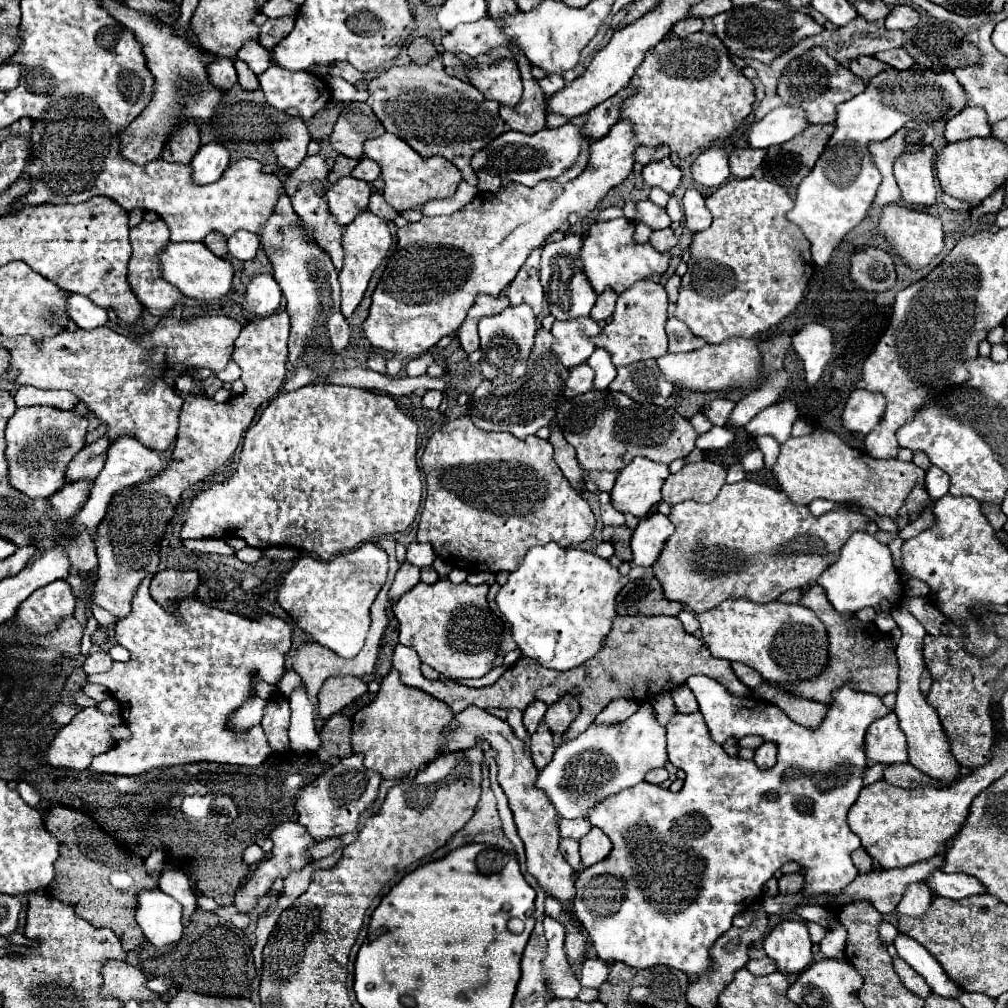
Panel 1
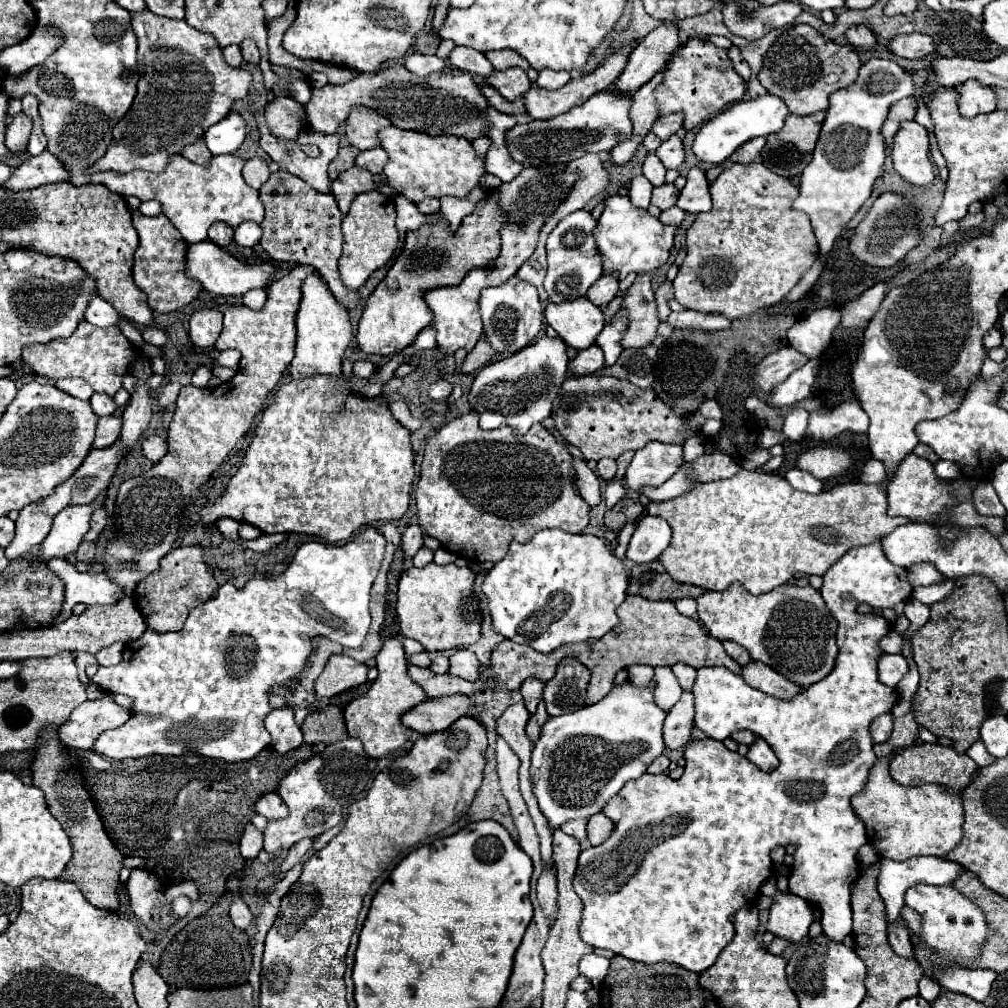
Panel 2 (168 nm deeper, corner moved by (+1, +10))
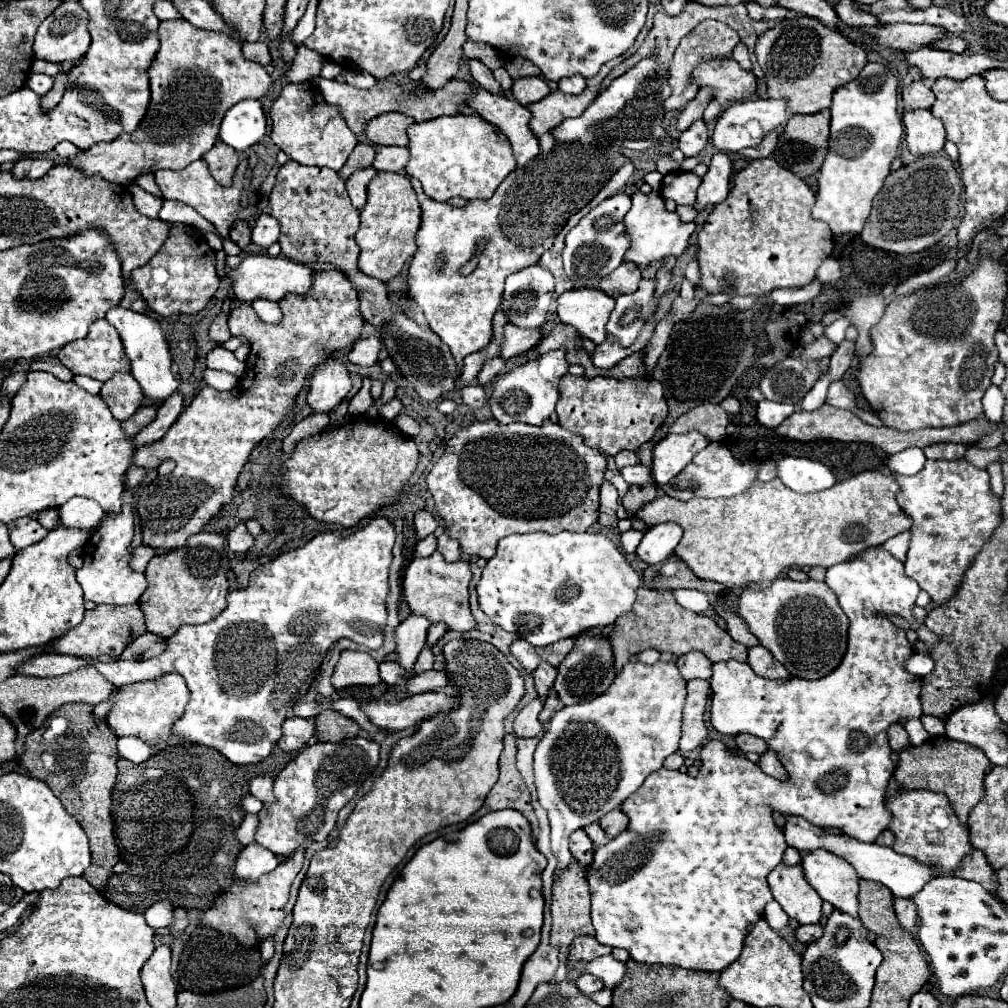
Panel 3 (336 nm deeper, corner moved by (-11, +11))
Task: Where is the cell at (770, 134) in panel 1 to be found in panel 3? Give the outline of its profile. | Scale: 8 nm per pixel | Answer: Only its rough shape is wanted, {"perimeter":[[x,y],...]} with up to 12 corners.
{"perimeter":[[786,100],[736,102],[716,120],[722,152],[758,146],[788,122]]}

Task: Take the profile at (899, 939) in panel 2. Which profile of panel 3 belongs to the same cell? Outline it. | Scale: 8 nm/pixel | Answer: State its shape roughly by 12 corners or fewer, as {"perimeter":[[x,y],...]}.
{"perimeter":[[894,900],[900,926],[916,932],[916,906],[912,900]]}

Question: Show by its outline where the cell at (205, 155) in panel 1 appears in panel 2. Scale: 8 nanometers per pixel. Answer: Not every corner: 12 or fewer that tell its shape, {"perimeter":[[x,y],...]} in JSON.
{"perimeter":[[230,111],[204,133],[214,155],[234,153],[246,139],[242,115]]}

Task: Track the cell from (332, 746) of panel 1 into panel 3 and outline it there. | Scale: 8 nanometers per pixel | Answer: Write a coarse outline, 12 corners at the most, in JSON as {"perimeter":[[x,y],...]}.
{"perimeter":[[336,710],[316,716],[316,738],[340,742],[356,738],[360,726]]}

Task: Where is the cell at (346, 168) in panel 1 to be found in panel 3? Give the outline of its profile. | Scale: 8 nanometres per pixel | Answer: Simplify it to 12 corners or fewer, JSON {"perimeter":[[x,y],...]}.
{"perimeter":[[358,144],[338,172],[348,180],[352,172],[372,166],[376,148]]}

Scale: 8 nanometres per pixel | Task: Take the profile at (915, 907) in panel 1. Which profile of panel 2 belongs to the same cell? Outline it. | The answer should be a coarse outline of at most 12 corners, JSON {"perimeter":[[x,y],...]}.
{"perimeter":[[914,885],[934,965],[954,969],[988,941],[982,909],[954,885]]}

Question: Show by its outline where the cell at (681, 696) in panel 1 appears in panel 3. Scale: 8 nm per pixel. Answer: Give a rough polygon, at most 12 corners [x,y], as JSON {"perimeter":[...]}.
{"perimeter":[[698,650],[676,660],[684,680],[712,676],[710,662]]}

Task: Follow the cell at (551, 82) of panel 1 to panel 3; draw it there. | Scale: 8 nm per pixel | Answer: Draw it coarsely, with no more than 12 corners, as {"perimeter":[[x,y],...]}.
{"perimeter":[[580,74],[562,78],[558,88],[562,92],[580,94],[586,82]]}

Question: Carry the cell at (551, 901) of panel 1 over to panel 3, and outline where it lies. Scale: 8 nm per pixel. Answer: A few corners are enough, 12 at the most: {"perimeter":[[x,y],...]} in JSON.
{"perimeter":[[532,700],[514,718],[518,738],[536,738],[542,732],[538,714],[542,700]]}

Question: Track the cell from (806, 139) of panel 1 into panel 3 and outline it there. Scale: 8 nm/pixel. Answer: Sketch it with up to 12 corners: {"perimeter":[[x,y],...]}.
{"perimeter":[[830,110],[794,114],[784,128],[788,140],[828,148]]}

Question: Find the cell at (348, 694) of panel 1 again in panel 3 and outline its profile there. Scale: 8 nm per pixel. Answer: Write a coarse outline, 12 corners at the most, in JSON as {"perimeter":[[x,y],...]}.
{"perimeter":[[346,650],[330,680],[336,690],[380,684],[378,662]]}

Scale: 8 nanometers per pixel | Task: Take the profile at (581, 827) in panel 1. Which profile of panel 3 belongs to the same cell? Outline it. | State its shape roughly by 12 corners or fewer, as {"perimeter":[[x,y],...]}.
{"perimeter":[[588,824],[584,832],[594,846],[608,844],[606,832],[600,824]]}

